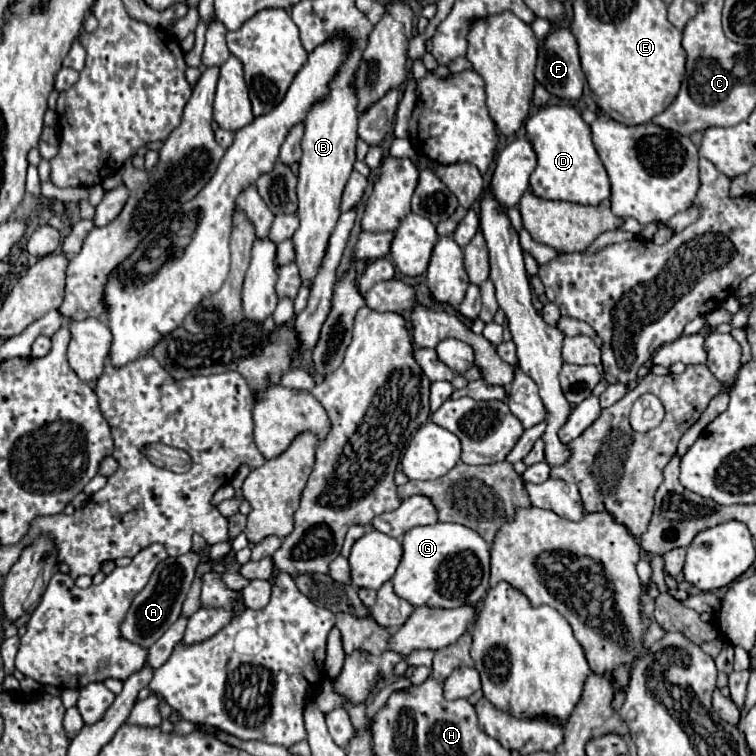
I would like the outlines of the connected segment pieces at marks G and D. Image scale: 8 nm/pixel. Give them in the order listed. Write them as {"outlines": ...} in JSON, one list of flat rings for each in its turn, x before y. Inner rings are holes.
{"outlines":[[[435,523,413,527,413,531,403,535,403,559,391,577,391,583,395,593,413,607,477,607,489,589,489,569,489,545,477,531,459,523]],[[571,105,541,107,525,121,527,137,537,153,537,167,531,175,531,191,543,199,559,199,581,205,599,205,611,197,609,175,595,151,591,127]]]}

